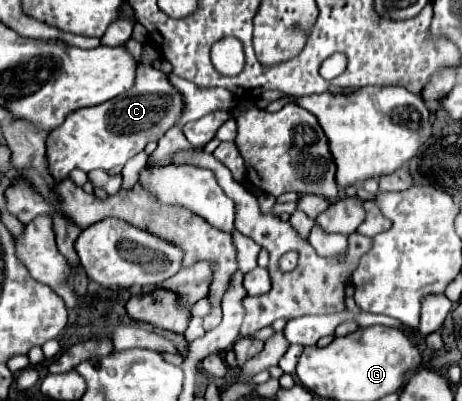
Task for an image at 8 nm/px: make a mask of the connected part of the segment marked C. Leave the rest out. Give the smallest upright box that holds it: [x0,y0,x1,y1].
[46,64,182,180]

